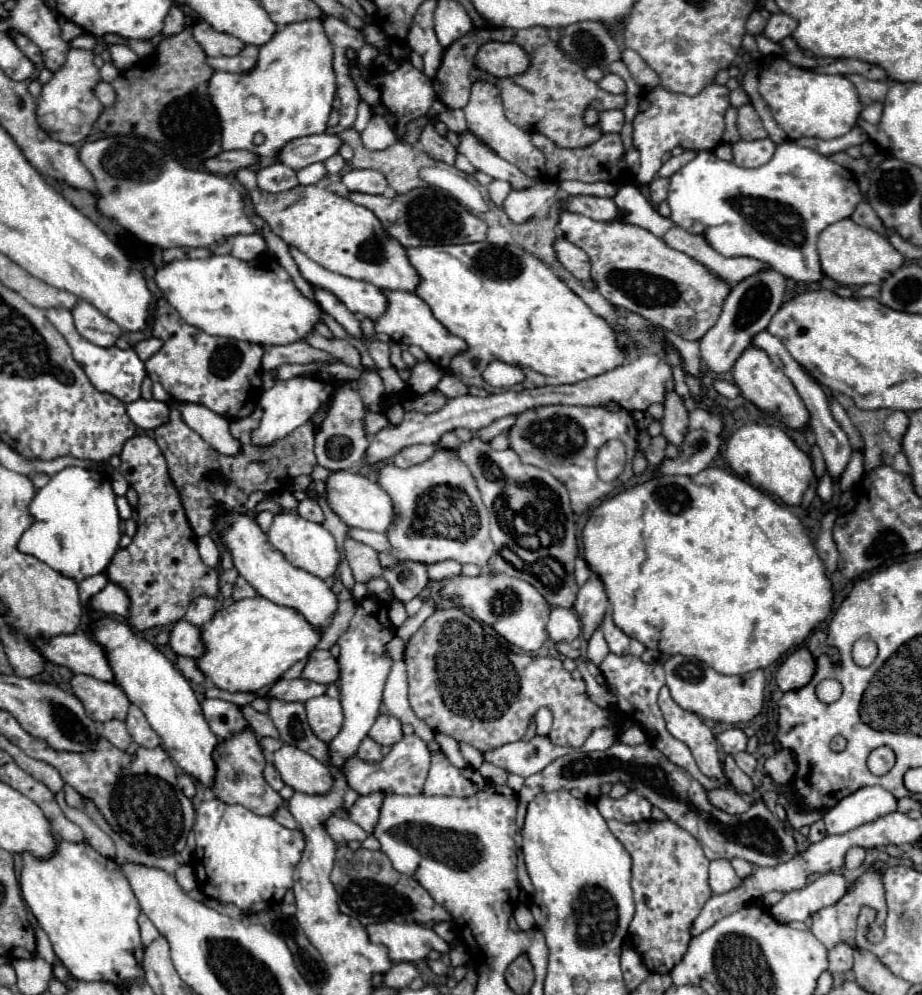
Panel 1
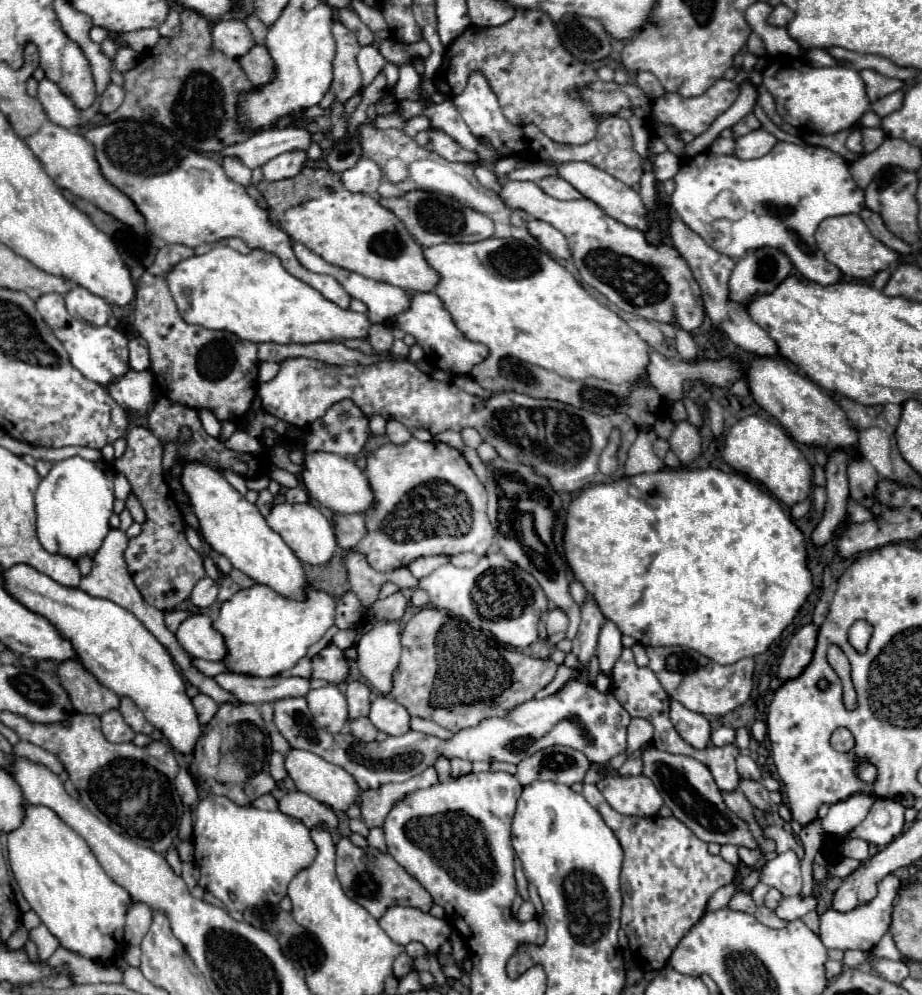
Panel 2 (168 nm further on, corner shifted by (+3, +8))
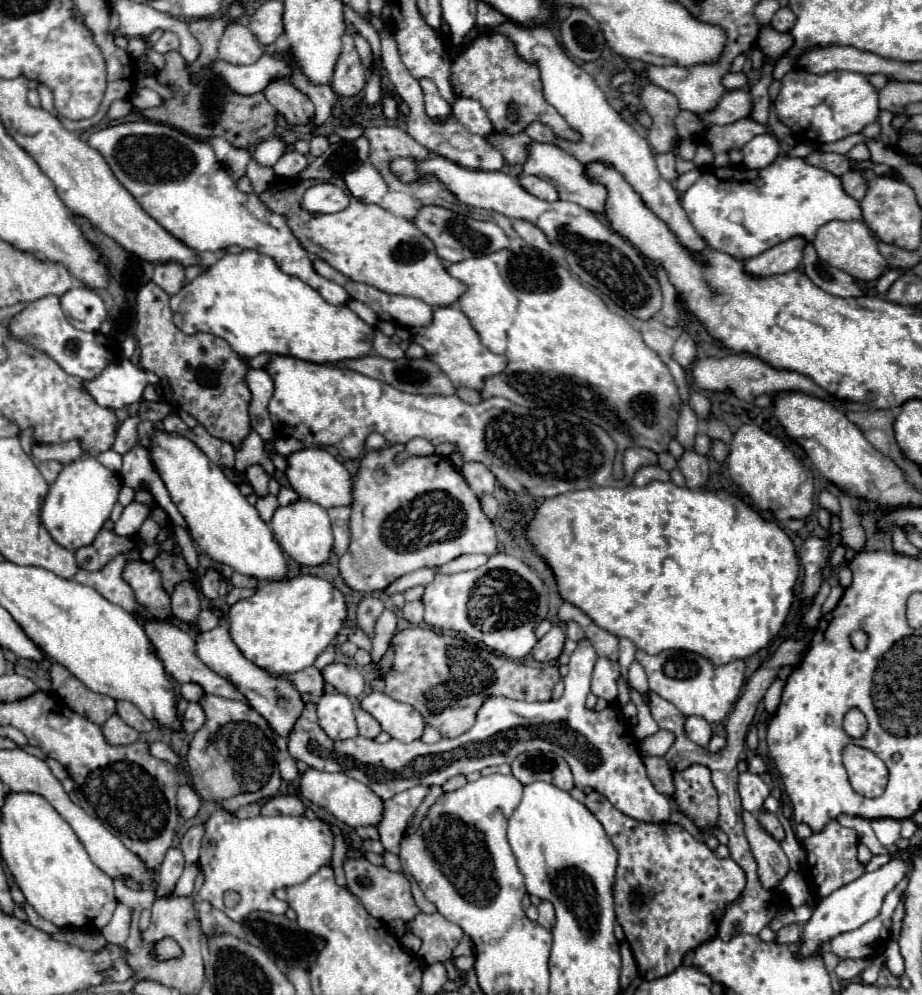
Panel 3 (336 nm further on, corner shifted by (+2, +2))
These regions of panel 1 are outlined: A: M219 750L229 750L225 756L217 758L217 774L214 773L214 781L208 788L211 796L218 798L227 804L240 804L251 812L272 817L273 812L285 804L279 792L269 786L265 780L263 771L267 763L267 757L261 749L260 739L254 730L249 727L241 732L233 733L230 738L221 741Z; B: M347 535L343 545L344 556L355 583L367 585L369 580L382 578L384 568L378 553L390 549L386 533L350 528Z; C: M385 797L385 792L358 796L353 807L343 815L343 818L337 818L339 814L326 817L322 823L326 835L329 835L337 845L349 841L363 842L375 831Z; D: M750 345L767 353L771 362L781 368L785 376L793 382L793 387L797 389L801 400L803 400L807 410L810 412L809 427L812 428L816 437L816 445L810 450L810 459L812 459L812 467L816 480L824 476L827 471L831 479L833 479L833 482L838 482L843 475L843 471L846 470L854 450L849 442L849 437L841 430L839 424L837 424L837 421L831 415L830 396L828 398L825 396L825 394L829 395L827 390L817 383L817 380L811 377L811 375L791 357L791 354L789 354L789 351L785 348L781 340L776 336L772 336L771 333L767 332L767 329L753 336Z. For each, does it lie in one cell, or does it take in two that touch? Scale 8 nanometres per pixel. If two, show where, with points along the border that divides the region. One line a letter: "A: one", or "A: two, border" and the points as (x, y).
A: one
B: two, border (347, 537), (366, 543), (377, 553)
C: two, border (346, 814), (357, 824), (367, 835)
D: two, border (816, 445), (822, 454), (826, 470)

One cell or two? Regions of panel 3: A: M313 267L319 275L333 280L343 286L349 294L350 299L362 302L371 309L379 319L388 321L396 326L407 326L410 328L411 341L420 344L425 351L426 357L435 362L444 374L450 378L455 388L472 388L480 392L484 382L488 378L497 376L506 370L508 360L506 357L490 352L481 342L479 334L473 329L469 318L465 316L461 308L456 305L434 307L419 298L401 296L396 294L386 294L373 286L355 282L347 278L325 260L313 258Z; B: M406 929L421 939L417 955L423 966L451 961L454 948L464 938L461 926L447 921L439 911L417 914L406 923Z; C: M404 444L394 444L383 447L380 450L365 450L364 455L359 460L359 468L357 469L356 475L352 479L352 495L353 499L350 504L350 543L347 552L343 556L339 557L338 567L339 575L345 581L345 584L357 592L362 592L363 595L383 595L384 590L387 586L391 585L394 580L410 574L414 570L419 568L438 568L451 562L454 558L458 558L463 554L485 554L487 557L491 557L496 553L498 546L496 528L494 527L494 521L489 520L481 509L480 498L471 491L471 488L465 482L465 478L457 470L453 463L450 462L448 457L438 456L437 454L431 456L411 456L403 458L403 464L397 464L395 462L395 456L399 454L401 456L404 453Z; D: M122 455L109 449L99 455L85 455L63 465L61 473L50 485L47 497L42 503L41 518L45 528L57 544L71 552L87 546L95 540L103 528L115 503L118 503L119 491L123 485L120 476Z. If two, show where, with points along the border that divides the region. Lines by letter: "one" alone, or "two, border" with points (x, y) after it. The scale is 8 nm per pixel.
A: two, border (434, 307), (431, 313), (431, 320), (426, 325), (411, 330)
B: one
C: one
D: two, border (96, 457), (105, 466), (119, 473)

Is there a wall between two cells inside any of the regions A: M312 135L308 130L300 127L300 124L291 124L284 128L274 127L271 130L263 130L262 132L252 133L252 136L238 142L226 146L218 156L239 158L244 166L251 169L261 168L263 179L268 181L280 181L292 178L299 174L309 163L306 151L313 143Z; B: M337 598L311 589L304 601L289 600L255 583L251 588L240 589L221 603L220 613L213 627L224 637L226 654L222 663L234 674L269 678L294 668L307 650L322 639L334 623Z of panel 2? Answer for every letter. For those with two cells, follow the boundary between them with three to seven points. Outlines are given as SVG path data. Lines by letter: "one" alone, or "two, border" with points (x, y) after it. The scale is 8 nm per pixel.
A: two, border (305, 151), (296, 149), (279, 153), (260, 167)
B: one

